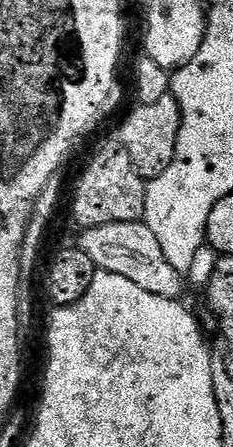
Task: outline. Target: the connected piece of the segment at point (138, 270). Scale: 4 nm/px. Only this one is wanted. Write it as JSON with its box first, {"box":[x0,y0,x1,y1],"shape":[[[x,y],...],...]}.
{"box":[77,220,185,299],"shape":[[[142,220],[112,222],[111,225],[90,227],[86,228],[81,235],[77,245],[81,251],[87,253],[98,270],[126,277],[139,288],[146,289],[149,293],[164,299],[181,297],[180,293],[183,285],[185,286],[184,276],[166,261],[155,234]]]}

